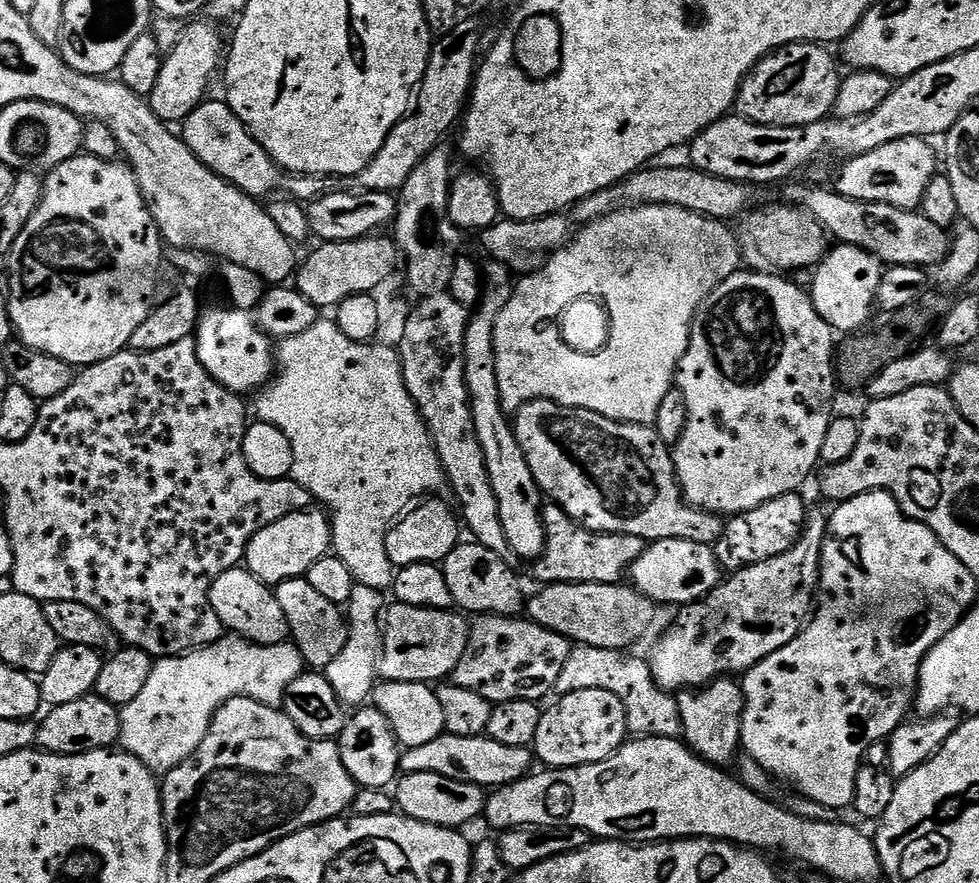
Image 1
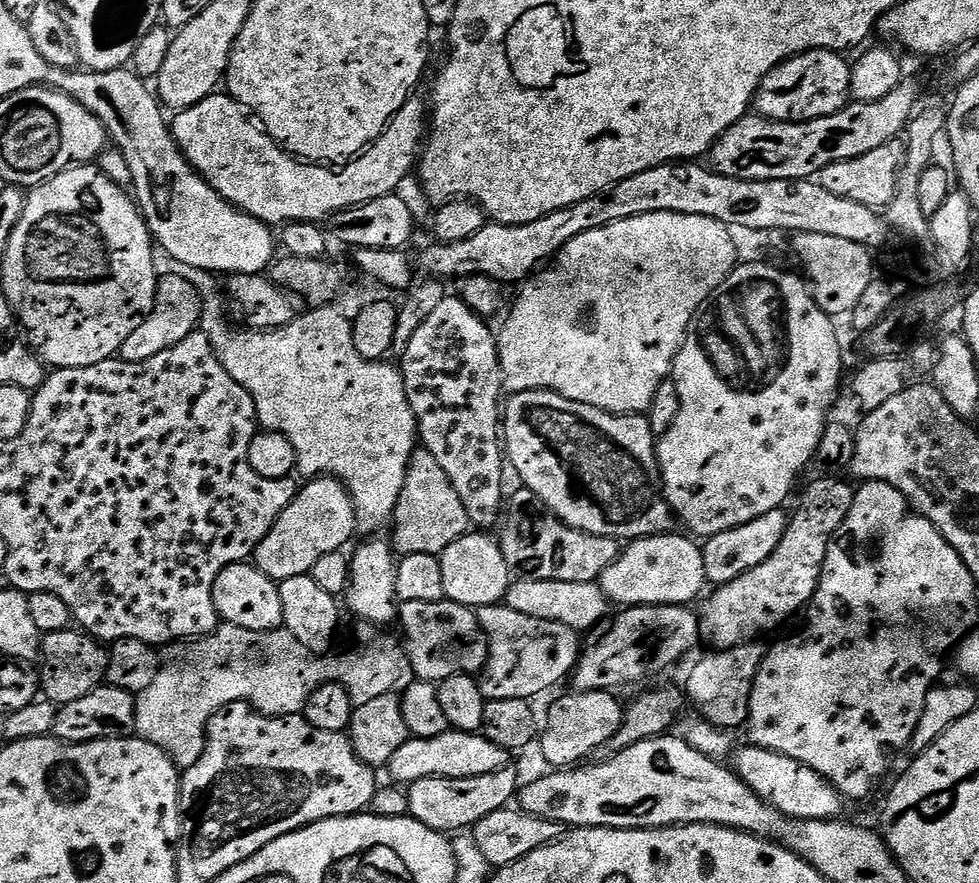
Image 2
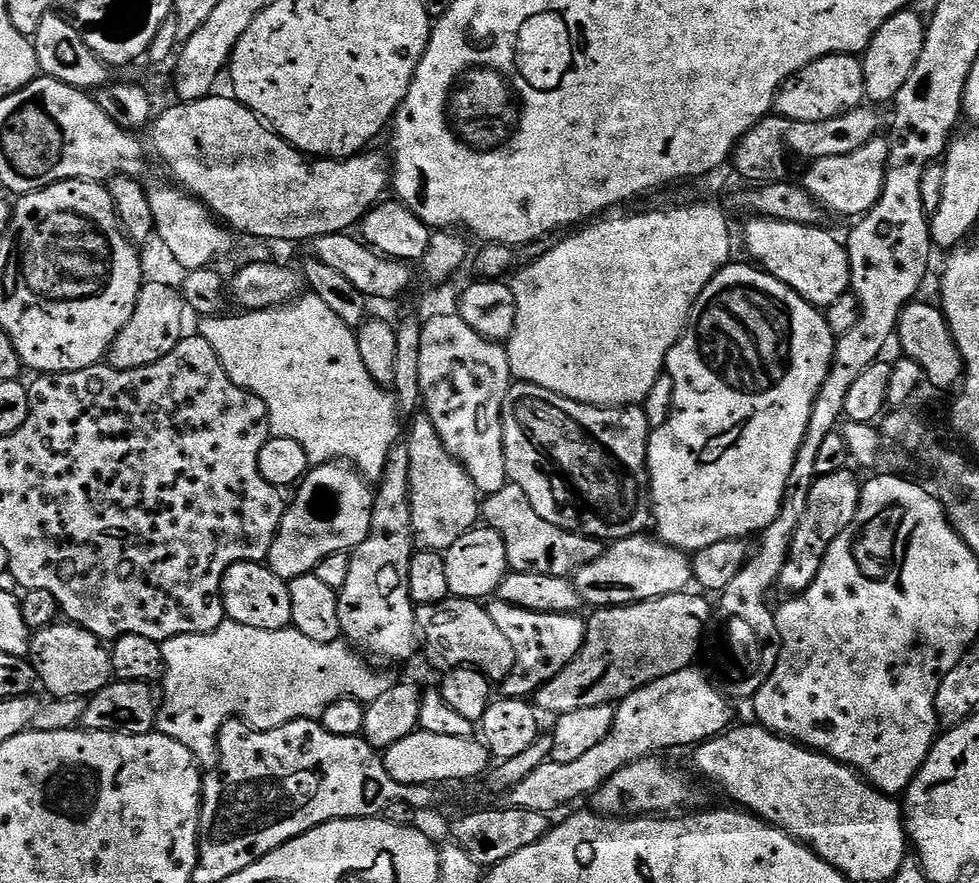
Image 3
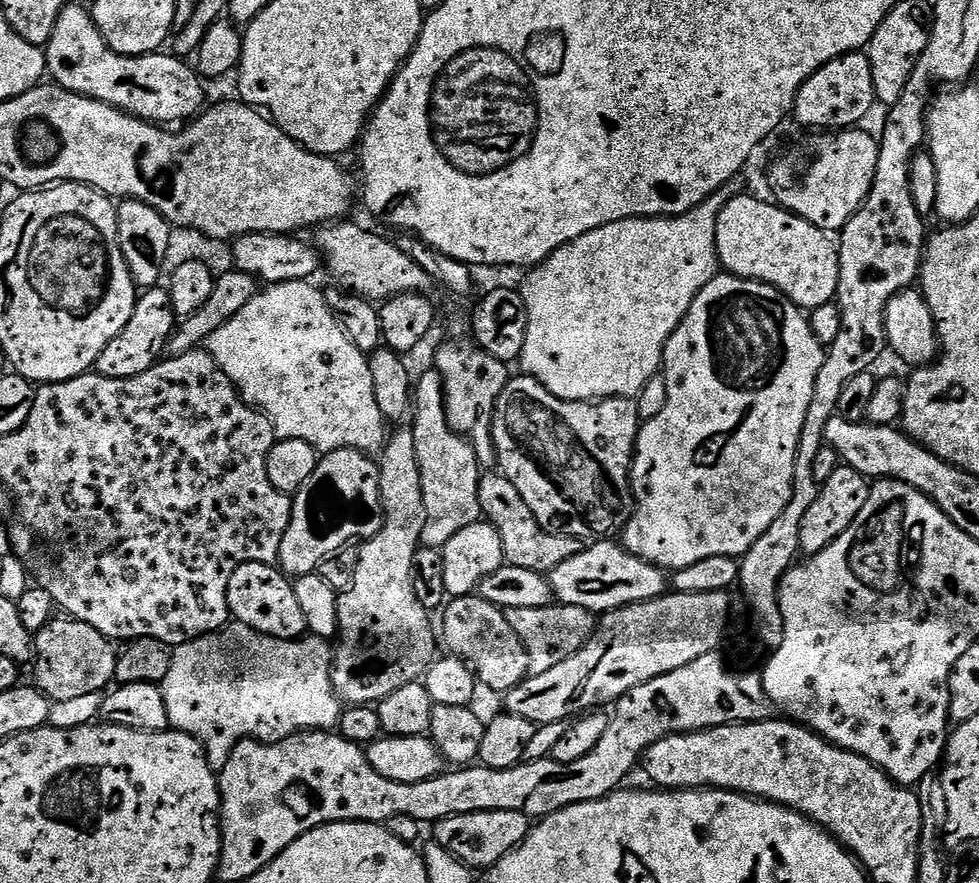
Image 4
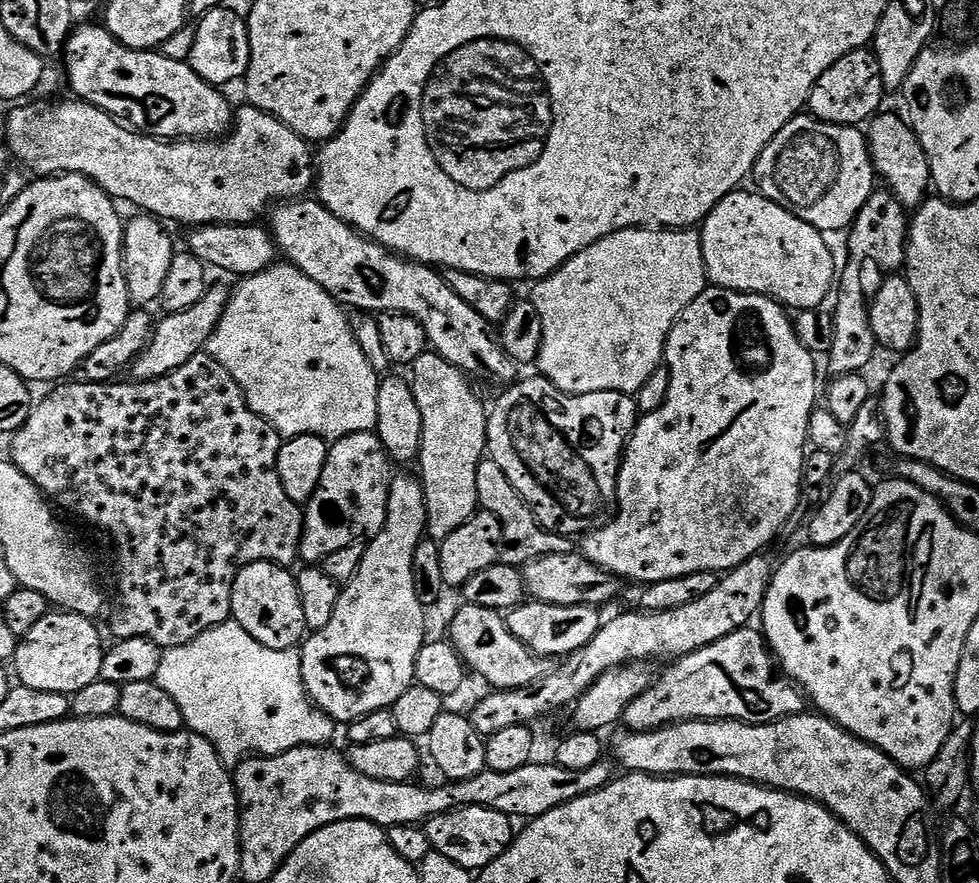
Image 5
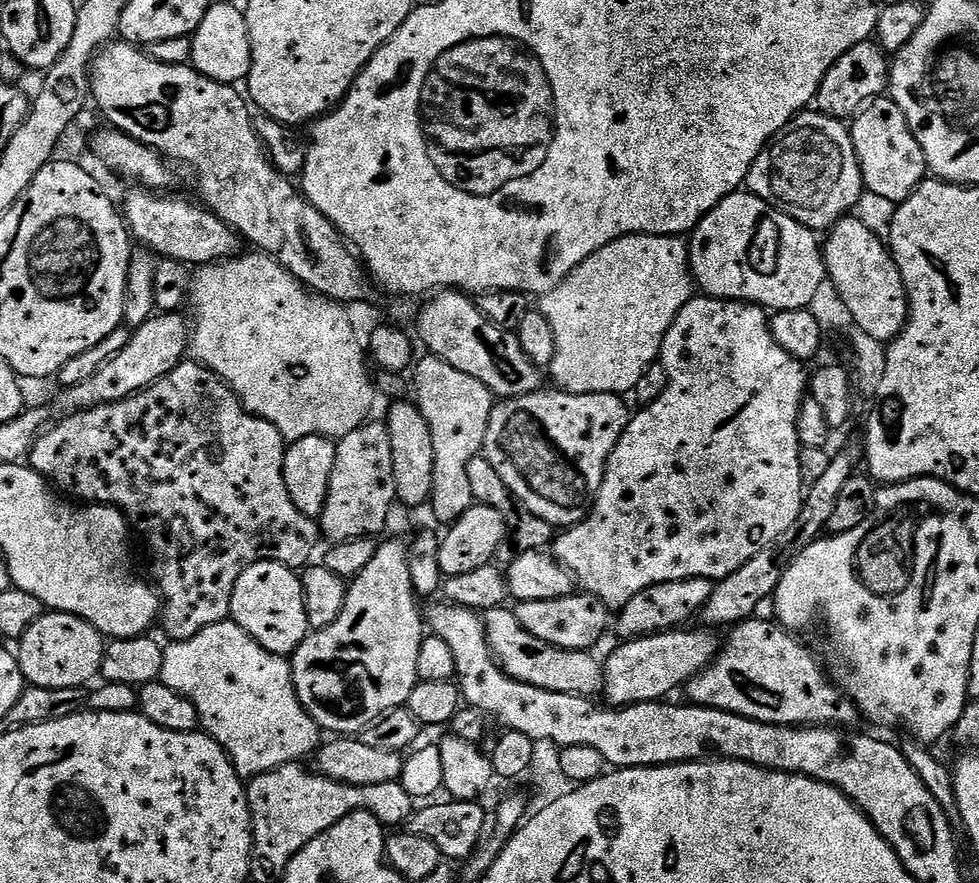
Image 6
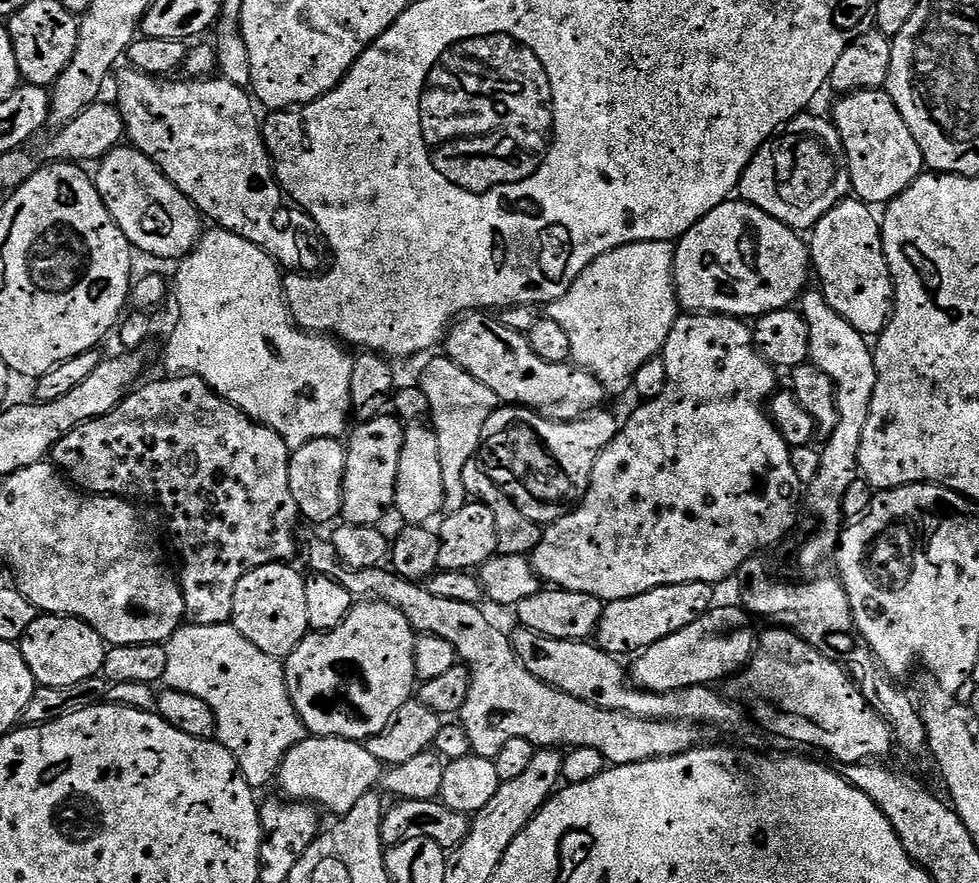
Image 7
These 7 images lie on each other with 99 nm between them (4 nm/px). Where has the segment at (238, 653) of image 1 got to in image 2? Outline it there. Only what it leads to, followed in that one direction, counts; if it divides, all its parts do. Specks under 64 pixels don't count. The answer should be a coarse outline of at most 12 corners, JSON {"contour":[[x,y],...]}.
{"contour":[[221,623],[136,696],[139,739],[181,770],[231,704],[303,713],[353,705],[414,682],[388,636],[335,660],[285,627]]}

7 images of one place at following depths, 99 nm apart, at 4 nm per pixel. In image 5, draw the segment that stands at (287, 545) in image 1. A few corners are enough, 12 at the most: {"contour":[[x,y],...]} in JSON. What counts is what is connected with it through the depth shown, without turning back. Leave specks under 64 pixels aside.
{"contour":[[375,431],[331,441],[300,560],[384,529],[394,465]]}

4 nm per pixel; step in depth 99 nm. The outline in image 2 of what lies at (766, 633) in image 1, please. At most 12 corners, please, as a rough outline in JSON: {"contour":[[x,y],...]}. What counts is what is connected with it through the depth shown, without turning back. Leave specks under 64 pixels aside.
{"contour":[[853,485],[805,490],[778,550],[699,609],[717,649],[759,641],[812,599]]}

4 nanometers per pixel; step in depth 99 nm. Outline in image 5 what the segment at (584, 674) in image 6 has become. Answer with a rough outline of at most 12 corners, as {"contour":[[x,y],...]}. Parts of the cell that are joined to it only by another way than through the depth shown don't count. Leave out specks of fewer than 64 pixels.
{"contour":[[461,603],[450,643],[493,689],[550,670],[494,608]]}

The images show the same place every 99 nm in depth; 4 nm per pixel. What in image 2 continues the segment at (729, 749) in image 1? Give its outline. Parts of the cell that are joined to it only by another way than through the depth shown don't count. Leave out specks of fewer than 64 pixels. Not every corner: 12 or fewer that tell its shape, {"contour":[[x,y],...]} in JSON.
{"contour":[[760,642],[712,650],[686,700],[715,728],[747,725]]}

